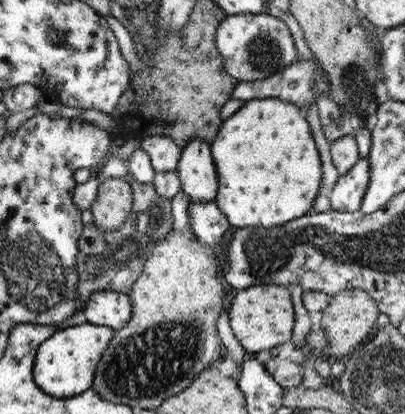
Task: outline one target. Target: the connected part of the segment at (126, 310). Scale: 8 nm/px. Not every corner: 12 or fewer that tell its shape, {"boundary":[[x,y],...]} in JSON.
{"boundary":[[96,291],[82,308],[90,324],[126,327],[128,293]]}

